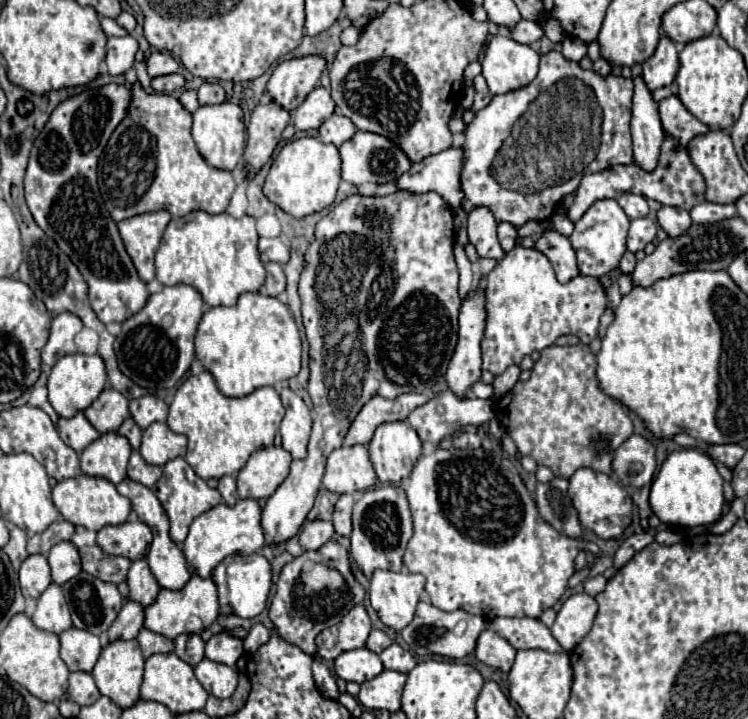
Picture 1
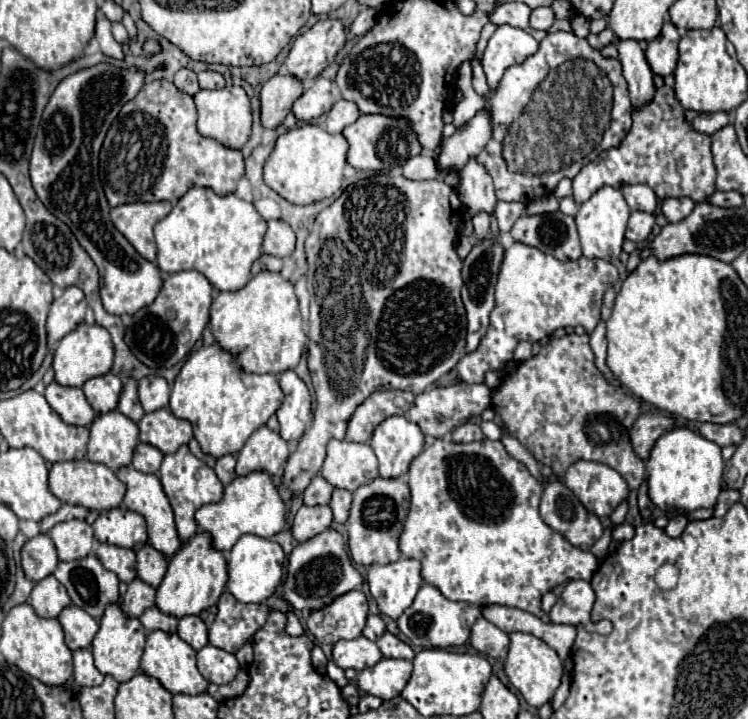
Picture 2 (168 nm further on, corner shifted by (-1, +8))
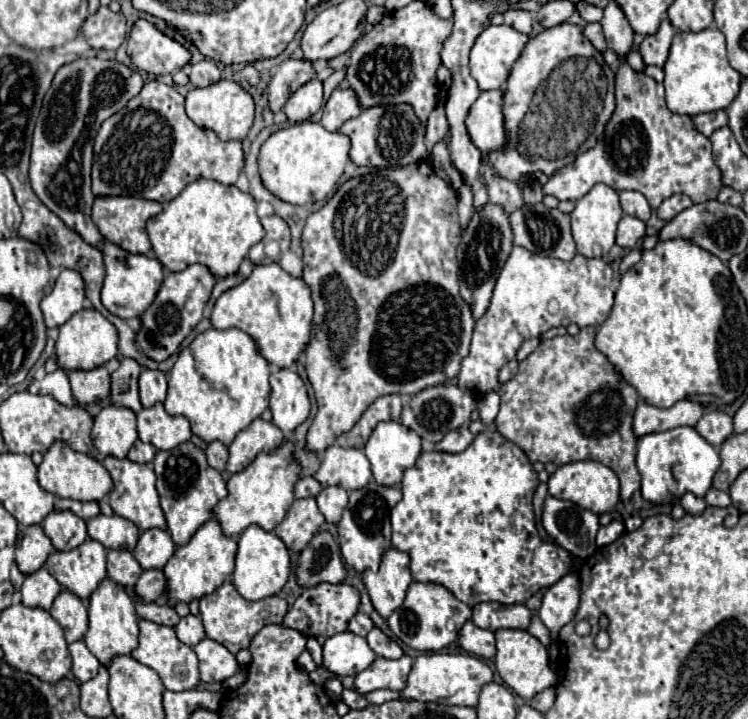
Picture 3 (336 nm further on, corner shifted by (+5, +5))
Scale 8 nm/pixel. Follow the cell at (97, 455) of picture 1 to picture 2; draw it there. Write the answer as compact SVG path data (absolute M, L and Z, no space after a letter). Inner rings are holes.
M112 410L100 414L90 426L88 454L90 462L106 464L110 470L120 470L132 460L132 452L138 444L138 426L122 412Z

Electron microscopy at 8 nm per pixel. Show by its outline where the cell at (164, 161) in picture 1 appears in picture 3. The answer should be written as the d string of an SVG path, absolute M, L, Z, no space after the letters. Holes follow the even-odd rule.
M150 81L142 91L128 101L124 109L106 119L94 139L92 193L94 195L130 195L150 201L172 201L182 189L196 179L214 179L224 185L234 185L244 167L240 141L222 141L212 129L198 127L184 111L184 97L170 85Z

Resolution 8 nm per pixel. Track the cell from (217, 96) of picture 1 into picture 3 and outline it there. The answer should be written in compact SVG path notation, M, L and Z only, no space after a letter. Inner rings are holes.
M200 61L192 65L192 73L190 73L190 83L194 87L208 87L212 83L220 81L220 69L214 61Z

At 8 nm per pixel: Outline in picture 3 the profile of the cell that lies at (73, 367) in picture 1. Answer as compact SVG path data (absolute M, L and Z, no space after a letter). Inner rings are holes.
M92 307L80 309L60 327L60 337L56 339L56 357L58 357L58 365L64 371L100 367L106 361L110 361L112 357L116 357L116 353L118 353L118 331L116 331L116 327Z

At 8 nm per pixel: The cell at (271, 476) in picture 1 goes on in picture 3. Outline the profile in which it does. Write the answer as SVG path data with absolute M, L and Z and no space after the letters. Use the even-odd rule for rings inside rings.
M264 419L252 421L230 443L230 447L228 447L230 457L228 457L228 463L226 463L226 471L228 473L242 471L244 467L248 467L252 463L252 459L260 451L276 449L282 441L284 441L284 435L282 435L280 429L276 429L274 423L268 423Z

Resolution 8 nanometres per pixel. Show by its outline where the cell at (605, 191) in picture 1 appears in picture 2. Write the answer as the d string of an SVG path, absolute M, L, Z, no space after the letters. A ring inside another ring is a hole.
M662 86L656 90L656 98L632 114L632 128L622 140L620 148L602 152L596 160L586 164L580 174L572 180L574 202L586 202L598 188L612 186L622 188L624 184L648 184L658 186L658 196L664 198L692 198L694 202L706 200L716 188L716 168L712 164L710 144L706 134L692 130L684 120L684 108L674 96L674 90Z

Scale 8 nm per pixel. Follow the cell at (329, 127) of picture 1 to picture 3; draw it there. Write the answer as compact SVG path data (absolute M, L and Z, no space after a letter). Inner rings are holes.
M336 87L324 105L324 115L320 123L328 131L338 131L344 121L358 117L360 113L362 107L356 101L356 93L352 93L352 87Z

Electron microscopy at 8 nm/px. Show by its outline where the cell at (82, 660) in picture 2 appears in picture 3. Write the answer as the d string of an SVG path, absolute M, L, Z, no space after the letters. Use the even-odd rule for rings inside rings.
M74 641L74 643L68 645L68 649L70 649L70 655L72 655L72 673L74 673L74 677L80 683L96 677L96 673L100 669L100 661L88 651L84 641Z

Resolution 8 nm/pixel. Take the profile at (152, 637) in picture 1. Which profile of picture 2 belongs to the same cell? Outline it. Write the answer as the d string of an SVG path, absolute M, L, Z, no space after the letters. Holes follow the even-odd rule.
M150 608L146 610L140 618L142 626L148 630L148 632L154 632L154 630L162 630L162 632L168 632L168 634L174 634L176 632L176 624L178 624L178 618L174 616L168 616L168 614L162 614L158 612L158 608Z

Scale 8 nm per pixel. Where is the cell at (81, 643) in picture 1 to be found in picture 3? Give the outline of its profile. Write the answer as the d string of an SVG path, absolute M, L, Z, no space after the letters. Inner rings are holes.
M70 589L60 591L56 601L52 603L50 615L64 629L68 643L74 643L84 637L88 629L88 611L86 611L86 605Z

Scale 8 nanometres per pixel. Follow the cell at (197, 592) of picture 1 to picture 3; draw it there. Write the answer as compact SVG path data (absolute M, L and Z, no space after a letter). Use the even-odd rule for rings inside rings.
M216 519L206 521L186 545L182 545L174 551L172 559L164 567L164 573L168 579L170 605L174 605L178 601L188 603L192 599L200 599L200 597L216 591L232 575L234 559L236 559L236 539L224 535L220 529L220 523Z

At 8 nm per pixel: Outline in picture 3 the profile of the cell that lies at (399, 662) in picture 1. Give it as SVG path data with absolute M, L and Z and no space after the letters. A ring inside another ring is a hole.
M378 627L372 629L372 633L368 633L368 645L370 649L378 655L378 657L386 657L386 659L400 659L404 653L400 649L400 645L396 641L392 641L390 637L386 637Z

